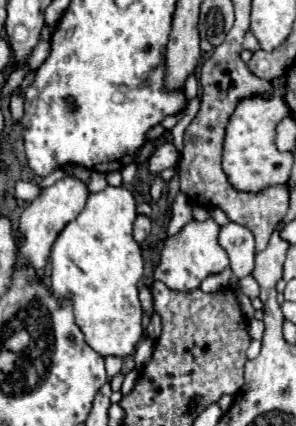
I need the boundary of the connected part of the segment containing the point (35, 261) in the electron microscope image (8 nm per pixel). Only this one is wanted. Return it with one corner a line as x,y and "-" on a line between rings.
64,176
54,186
44,188
36,200
32,200
20,216
20,236
24,236
24,244
18,250
18,262
26,262
36,268
38,276
44,276
44,266
50,256
50,248
62,228
72,222
86,206
88,200
88,184
76,176

